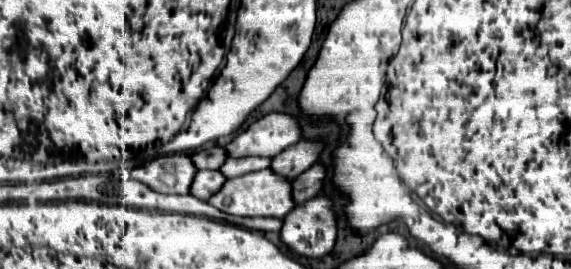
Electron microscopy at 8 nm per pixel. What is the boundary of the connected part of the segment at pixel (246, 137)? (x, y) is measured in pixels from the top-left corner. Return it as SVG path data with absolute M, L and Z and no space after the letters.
M266 114L264 118L250 124L250 128L238 134L228 146L226 152L230 158L242 156L276 156L288 146L300 140L300 126L294 116L288 114Z

